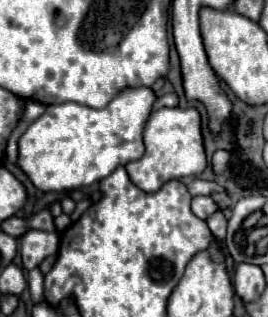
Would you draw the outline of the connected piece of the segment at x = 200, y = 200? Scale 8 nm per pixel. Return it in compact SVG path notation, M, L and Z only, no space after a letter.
M193 197L191 201L191 211L199 219L207 219L215 209L217 209L217 203L211 197Z

